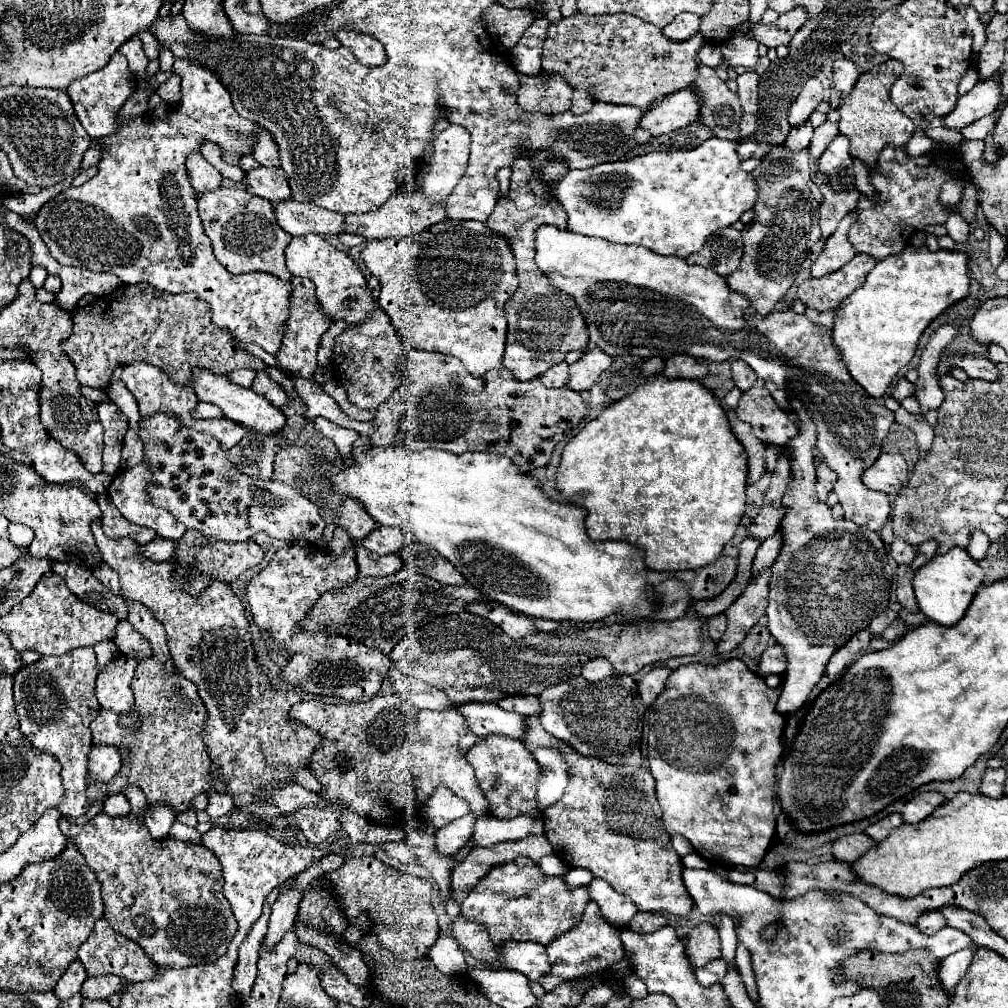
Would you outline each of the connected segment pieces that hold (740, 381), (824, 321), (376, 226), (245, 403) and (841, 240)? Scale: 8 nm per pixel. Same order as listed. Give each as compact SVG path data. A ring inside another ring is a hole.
M737 359L737 361L731 363L731 373L733 373L735 385L737 385L741 391L747 391L747 389L757 381L755 371L753 371L745 361L741 361L741 359Z
M833 307L833 311L823 311L823 313L813 311L813 309L807 309L807 311L805 311L805 315L807 315L813 323L823 325L825 329L831 329L831 327L833 327L833 317L835 317L835 311L837 311L837 307Z
M415 191L415 193L405 193L405 195L393 195L389 201L385 201L381 207L377 207L371 213L365 215L347 215L345 219L345 231L355 233L365 237L367 241L371 239L385 239L385 237L409 237L425 231L427 227L445 221L447 213L445 207L433 207L429 199L425 199L425 193Z
M207 369L195 371L193 373L193 389L195 389L199 401L207 401L207 403L213 403L213 405L221 407L225 417L229 417L233 421L239 421L241 425L249 427L251 431L271 435L271 433L279 433L287 423L287 417L285 417L283 411L277 411L277 407L273 407L265 397L255 395L251 389L243 389L243 387L231 383L227 379L227 375L215 375Z
M845 215L843 221L839 223L837 231L825 241L825 249L823 253L817 257L817 261L813 263L811 267L811 273L813 277L823 277L823 275L829 275L837 269L841 269L843 265L847 265L853 257L855 257L855 251L853 251L853 245L849 243L847 239L847 231L849 227L855 223L857 215Z

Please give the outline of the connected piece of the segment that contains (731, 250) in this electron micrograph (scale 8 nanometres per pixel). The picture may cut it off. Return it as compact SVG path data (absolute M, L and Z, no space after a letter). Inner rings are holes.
M725 227L713 233L707 239L705 247L697 251L697 255L689 255L685 261L689 265L701 265L713 269L721 277L729 277L739 267L741 255L743 255L741 233L735 227Z

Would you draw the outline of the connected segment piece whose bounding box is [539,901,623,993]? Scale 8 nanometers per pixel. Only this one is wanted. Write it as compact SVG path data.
M593 901L585 909L583 919L579 921L579 925L573 931L567 931L563 937L559 937L547 945L547 955L549 955L551 969L549 969L549 973L545 973L539 979L545 993L559 987L565 979L573 979L577 975L581 977L581 975L589 975L589 973L599 973L599 971L613 967L615 963L619 963L623 959L623 943L619 937L619 929L609 925L603 919L599 905Z

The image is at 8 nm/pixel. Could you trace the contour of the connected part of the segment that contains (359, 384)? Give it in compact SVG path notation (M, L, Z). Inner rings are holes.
M375 309L365 323L351 325L335 337L331 373L335 381L345 387L351 405L375 411L381 403L387 401L387 397L397 389L397 367L401 365L405 347L411 347L411 343L397 337L397 331L383 309Z

